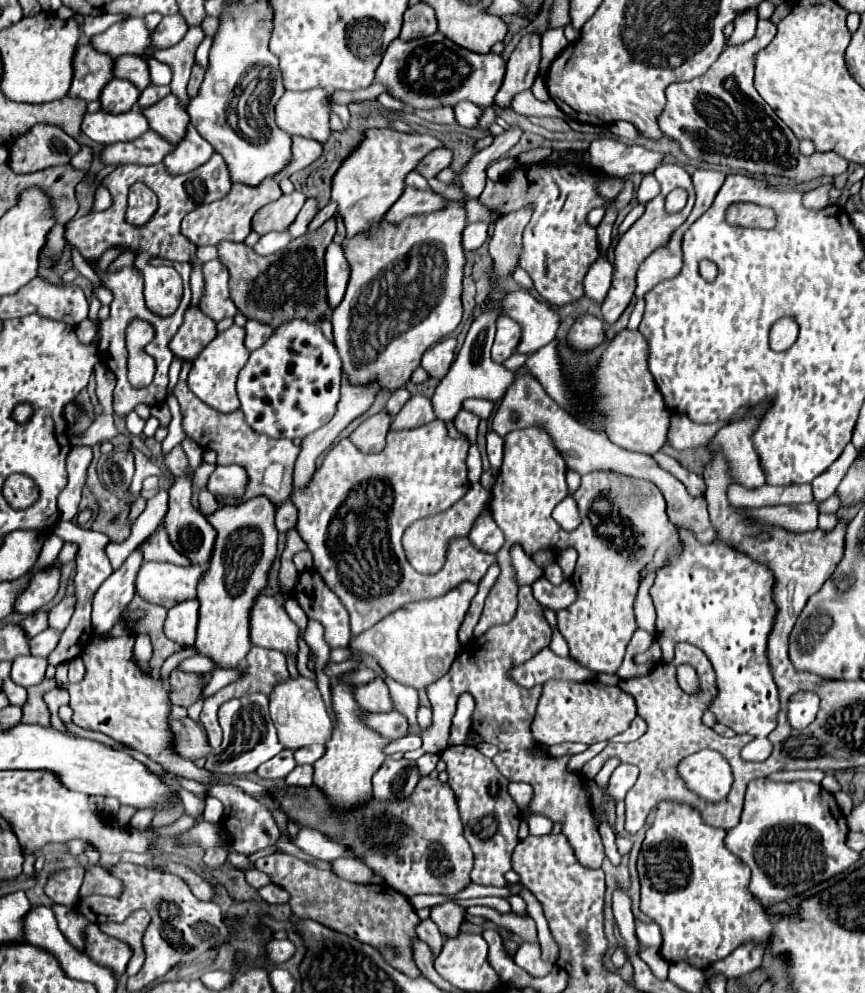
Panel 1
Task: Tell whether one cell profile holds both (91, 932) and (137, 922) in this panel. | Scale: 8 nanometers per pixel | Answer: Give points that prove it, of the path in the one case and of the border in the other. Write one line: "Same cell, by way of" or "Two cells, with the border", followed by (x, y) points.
Two cells, with the border (99, 923), (103, 932), (130, 944), (133, 955), (127, 966), (126, 974)

